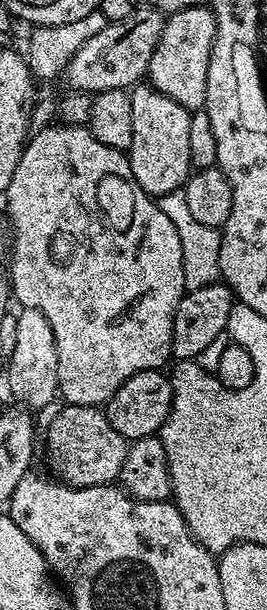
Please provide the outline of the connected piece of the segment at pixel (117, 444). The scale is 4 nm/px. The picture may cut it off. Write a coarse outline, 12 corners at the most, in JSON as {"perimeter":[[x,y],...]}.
{"perimeter":[[65,405],[43,439],[70,487],[120,480],[129,443],[101,407]]}

